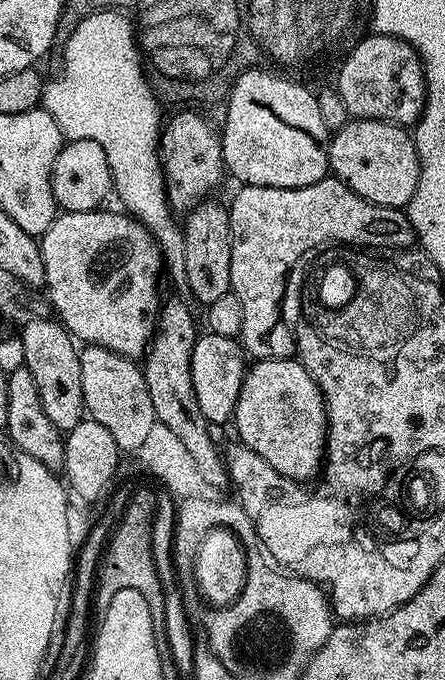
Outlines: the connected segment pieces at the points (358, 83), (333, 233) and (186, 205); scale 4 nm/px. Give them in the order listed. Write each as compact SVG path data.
M368 34L365 40L358 41L353 46L352 53L345 58L344 65L340 68L340 77L334 81L334 84L346 106L349 117L358 120L382 120L401 126L410 126L419 120L424 111L427 92L420 53L414 51L411 44L399 40L397 36Z
M325 178L305 188L271 188L245 184L237 187L236 197L227 205L232 249L230 250L230 291L242 302L242 326L239 339L249 357L256 360L287 360L296 352L291 327L280 325L280 307L286 304L288 273L313 250L357 240L370 244L413 243L414 233L407 215L399 208L387 208L366 202L341 180Z
M176 110L172 117L167 117L166 123L163 125L162 131L160 133L160 146L158 149L158 159L160 162L161 168L164 169L164 189L168 191L168 205L172 207L173 213L176 214L187 214L193 209L197 207L201 202L209 199L213 195L212 191L215 190L216 187L219 186L223 180L226 180L226 169L224 166L224 155L222 154L222 146L220 145L220 137L221 133L219 131L216 132L212 129L212 124L207 120L204 116L199 116L196 112L178 112L182 110Z

